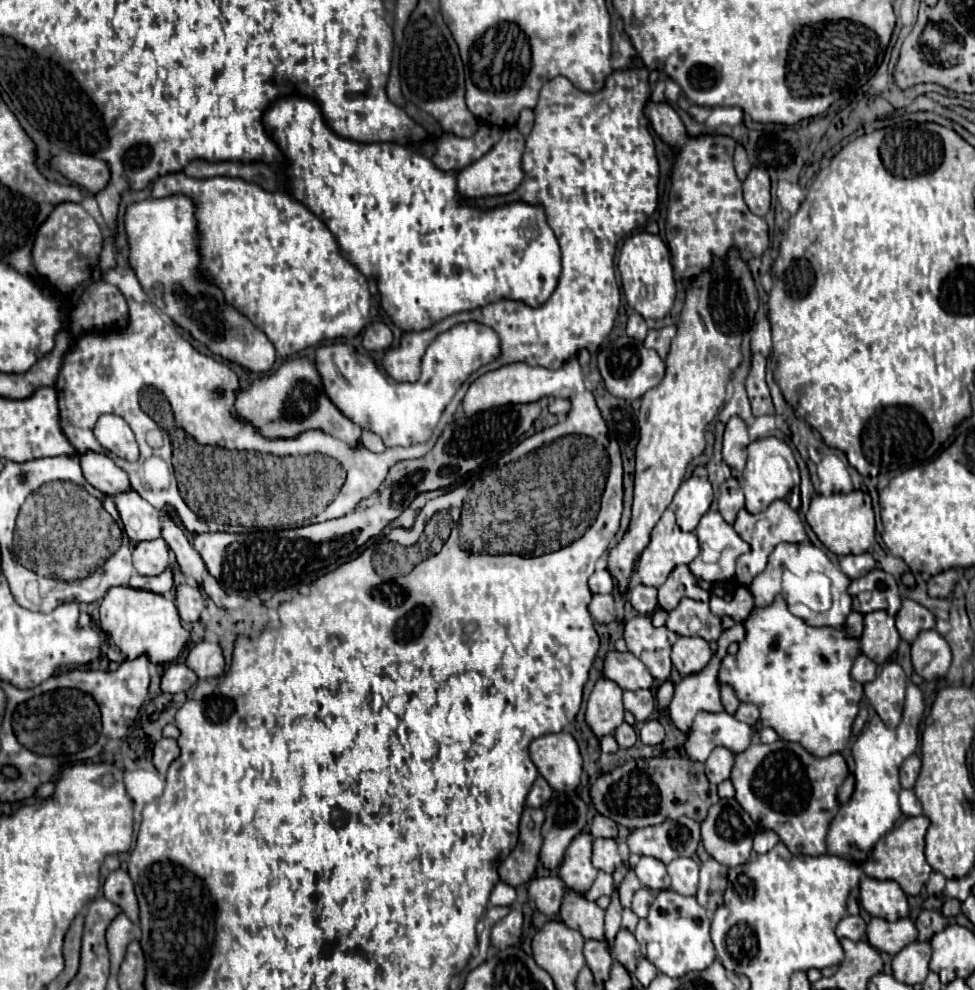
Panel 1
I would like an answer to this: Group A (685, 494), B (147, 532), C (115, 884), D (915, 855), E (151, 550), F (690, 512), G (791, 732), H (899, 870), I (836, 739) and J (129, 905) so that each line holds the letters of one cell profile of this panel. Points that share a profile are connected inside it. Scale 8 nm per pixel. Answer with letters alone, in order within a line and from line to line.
A F
B
C J
D H
E
G I

